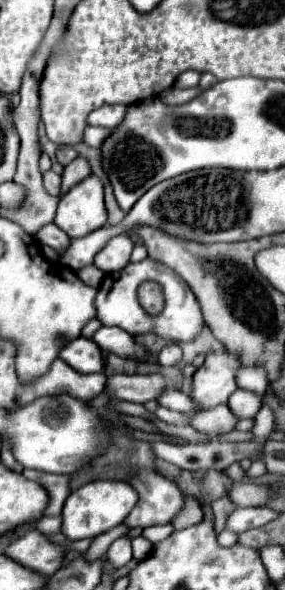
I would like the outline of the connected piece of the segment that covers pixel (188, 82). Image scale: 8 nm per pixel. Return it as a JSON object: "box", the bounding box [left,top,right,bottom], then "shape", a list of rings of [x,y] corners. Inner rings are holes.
{"box":[176,71,200,89],"shape":[[[184,71],[184,73],[176,79],[176,87],[180,87],[180,89],[198,87],[198,79],[200,79],[200,73],[198,73],[198,71]]]}

